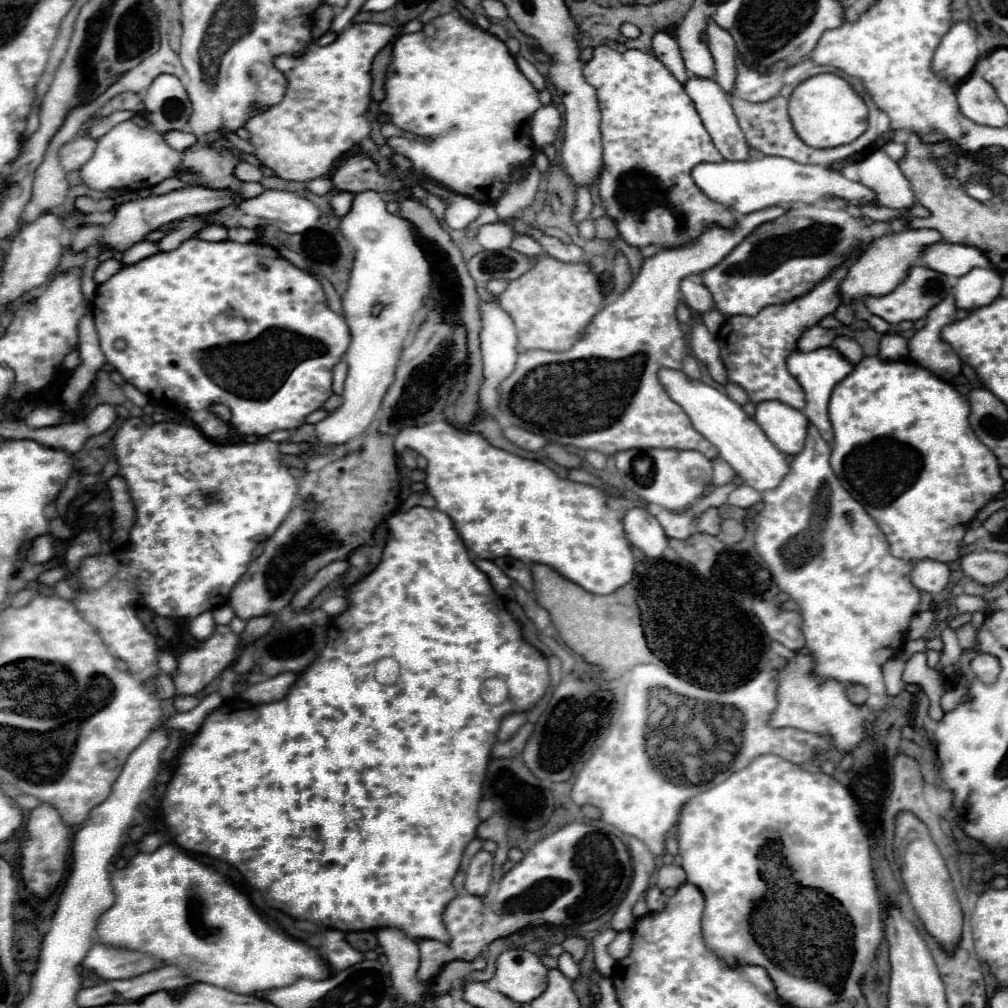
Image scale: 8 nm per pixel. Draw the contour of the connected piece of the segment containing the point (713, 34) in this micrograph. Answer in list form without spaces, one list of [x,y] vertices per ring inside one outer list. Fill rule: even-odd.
[[[707,21],[707,45],[715,59],[715,81],[731,93],[735,83],[735,41],[727,29]]]

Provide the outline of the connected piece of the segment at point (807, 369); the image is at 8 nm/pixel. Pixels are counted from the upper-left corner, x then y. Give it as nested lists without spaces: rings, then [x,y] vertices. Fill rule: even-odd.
[[[819,347],[815,351],[793,351],[789,357],[787,357],[787,369],[789,373],[799,381],[799,385],[803,387],[805,391],[805,409],[803,413],[809,417],[809,421],[819,429],[819,433],[823,435],[823,439],[827,443],[833,441],[833,429],[831,429],[831,421],[829,421],[829,415],[827,415],[827,405],[829,405],[829,397],[831,397],[831,391],[833,387],[843,381],[851,371],[853,371],[853,363],[847,361],[837,349],[833,347]]]

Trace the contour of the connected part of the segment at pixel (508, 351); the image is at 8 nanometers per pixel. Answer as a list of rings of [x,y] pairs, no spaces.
[[[491,297],[489,301],[479,303],[479,313],[481,313],[481,355],[485,363],[485,381],[481,387],[481,407],[491,409],[497,403],[497,385],[513,371],[517,363],[517,335],[515,335],[515,325],[511,323],[511,315],[499,307],[499,299]]]

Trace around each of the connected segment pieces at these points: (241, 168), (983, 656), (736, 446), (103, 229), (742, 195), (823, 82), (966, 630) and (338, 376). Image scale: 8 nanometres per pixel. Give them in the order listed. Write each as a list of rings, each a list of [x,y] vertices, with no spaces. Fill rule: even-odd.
[[[241,161],[241,163],[235,167],[233,177],[235,177],[235,179],[239,179],[239,181],[261,181],[263,173],[261,173],[261,169],[259,169],[259,167],[249,165],[249,163]]]
[[[977,653],[971,659],[971,669],[977,675],[977,679],[983,683],[995,683],[995,679],[1001,671],[999,659],[995,659],[993,655],[987,655],[987,653]]]
[[[663,367],[657,371],[657,377],[663,389],[667,391],[667,395],[687,413],[695,431],[699,431],[719,451],[719,457],[733,467],[733,471],[739,475],[739,479],[745,485],[763,493],[775,489],[783,481],[783,477],[789,471],[789,463],[785,455],[767,439],[767,435],[761,431],[755,419],[743,411],[743,405],[729,399],[717,387],[691,379],[677,369]]]
[[[203,185],[183,187],[177,191],[165,193],[165,195],[157,195],[157,197],[151,195],[147,199],[133,199],[133,201],[127,201],[117,207],[115,221],[111,221],[109,225],[83,225],[83,227],[79,227],[71,239],[71,247],[73,247],[73,251],[83,251],[95,243],[105,243],[117,251],[125,251],[131,245],[143,241],[147,233],[151,233],[167,223],[173,223],[173,221],[185,219],[185,217],[193,217],[193,215],[197,215],[197,217],[213,215],[213,213],[233,205],[237,199],[239,199],[237,191],[211,189],[211,187],[203,187]]]
[[[763,157],[749,161],[723,161],[723,163],[701,163],[693,169],[693,179],[699,189],[713,201],[733,207],[737,213],[753,213],[777,203],[815,203],[827,199],[843,199],[851,205],[873,205],[877,203],[875,191],[847,179],[841,171],[825,169],[821,165],[801,165],[785,157]]]
[[[821,73],[803,81],[789,97],[789,117],[803,143],[815,149],[839,147],[855,141],[867,129],[867,107],[849,83],[833,73]]]
[[[971,623],[963,625],[961,629],[957,629],[957,639],[959,639],[959,645],[963,651],[971,651],[977,647],[977,631]]]
[[[341,361],[333,367],[333,393],[341,393],[343,391],[343,381],[345,381],[345,375],[347,375],[347,365]]]

